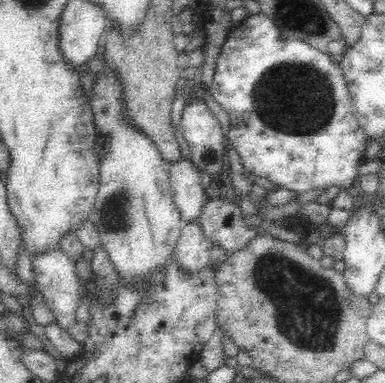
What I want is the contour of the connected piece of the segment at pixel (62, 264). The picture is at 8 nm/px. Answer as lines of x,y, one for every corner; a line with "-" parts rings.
59,246
51,248
51,250
43,250
43,252
35,252
33,256
31,267
33,267
33,277
35,277
35,284
37,288
43,293
45,302
53,316
56,323
67,330
69,326
75,324
75,318
78,316
77,307
79,306
79,299
81,294
80,279
75,272
74,261
65,254

